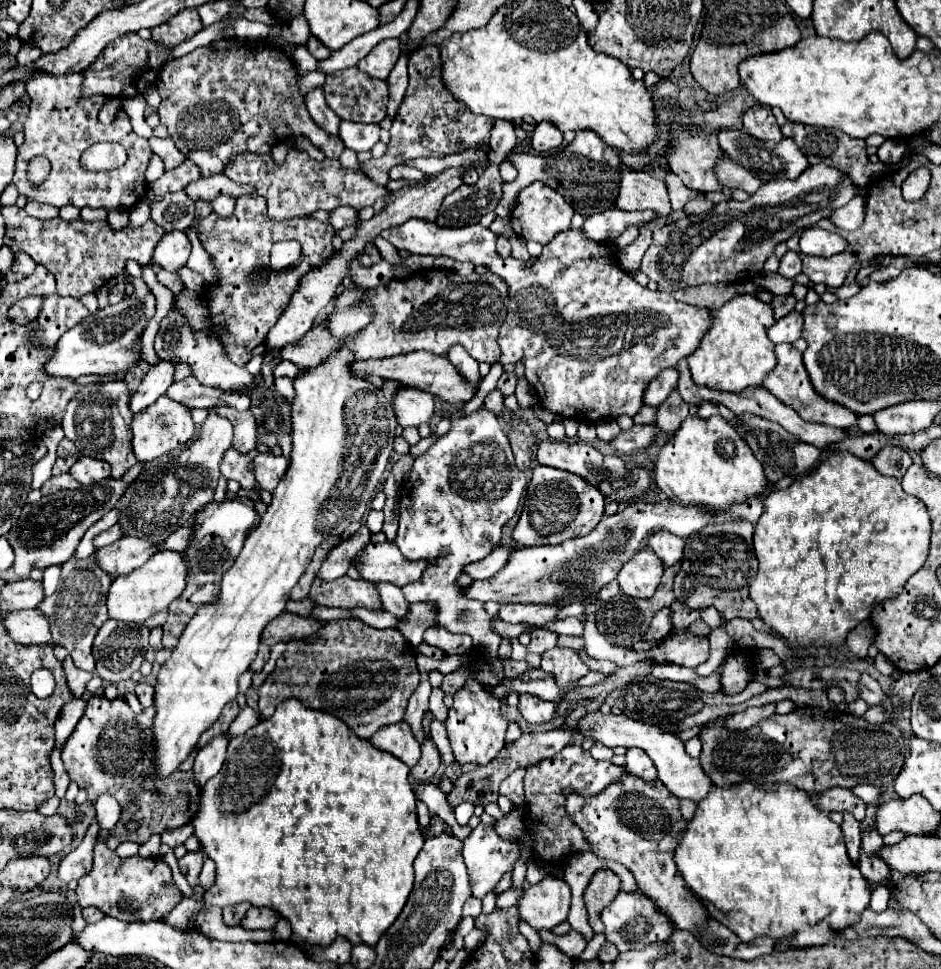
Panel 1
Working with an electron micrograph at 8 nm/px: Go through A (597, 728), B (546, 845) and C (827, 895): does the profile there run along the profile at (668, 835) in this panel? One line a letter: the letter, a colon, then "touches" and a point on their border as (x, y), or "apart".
A: touches (668, 788)
B: touches (577, 824)
C: touches (682, 875)

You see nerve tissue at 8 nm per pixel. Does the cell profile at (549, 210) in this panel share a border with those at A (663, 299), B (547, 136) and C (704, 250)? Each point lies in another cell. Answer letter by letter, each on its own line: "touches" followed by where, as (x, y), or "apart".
A: touches (556, 233)
B: apart
C: apart

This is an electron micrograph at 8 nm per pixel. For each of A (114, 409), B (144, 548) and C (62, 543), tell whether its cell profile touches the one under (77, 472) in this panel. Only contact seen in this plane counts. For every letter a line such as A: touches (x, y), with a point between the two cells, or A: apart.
A: touches (100, 459)
B: apart
C: touches (96, 482)

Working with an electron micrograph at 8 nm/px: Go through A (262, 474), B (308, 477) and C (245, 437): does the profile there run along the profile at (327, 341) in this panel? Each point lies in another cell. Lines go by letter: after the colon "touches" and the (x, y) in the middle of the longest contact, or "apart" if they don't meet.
A: apart
B: touches (332, 348)
C: apart

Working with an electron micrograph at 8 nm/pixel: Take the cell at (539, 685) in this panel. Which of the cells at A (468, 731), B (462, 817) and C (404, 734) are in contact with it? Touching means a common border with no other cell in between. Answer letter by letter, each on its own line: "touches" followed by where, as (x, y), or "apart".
A: touches (494, 694)
B: apart
C: apart

